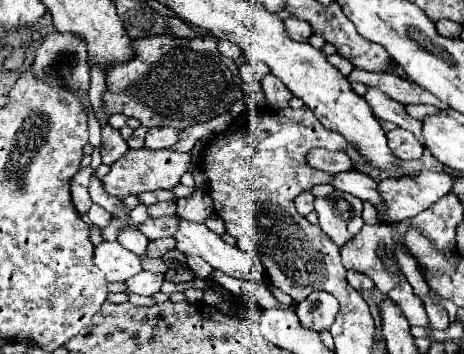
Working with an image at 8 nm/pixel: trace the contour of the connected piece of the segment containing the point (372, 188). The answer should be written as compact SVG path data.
M349 170L349 172L341 172L341 174L335 174L335 182L331 182L337 190L343 190L343 192L351 192L353 196L361 198L361 200L367 200L371 202L379 212L383 210L383 204L379 200L379 194L377 194L377 182L367 176L365 172L361 170Z

